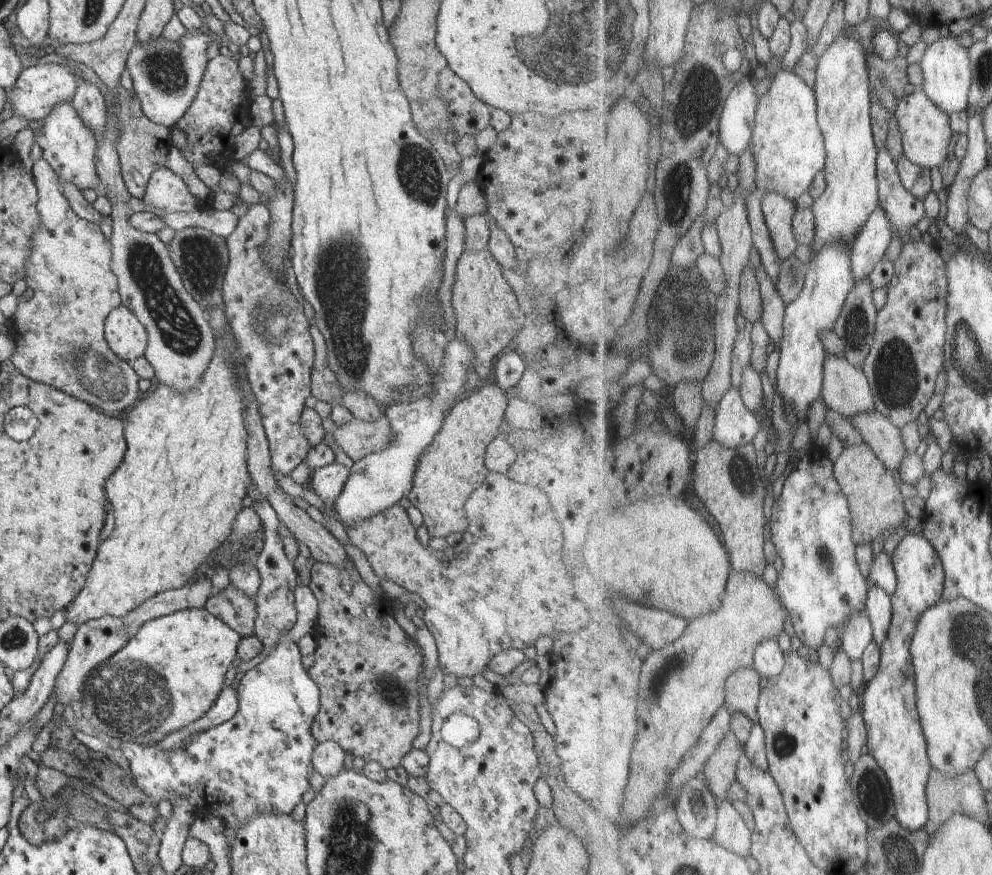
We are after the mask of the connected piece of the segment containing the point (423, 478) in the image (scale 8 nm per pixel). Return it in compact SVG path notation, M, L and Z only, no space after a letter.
M493 380L480 384L477 393L464 398L450 410L440 432L434 436L434 442L422 452L408 500L422 514L430 536L445 537L466 530L468 520L464 504L488 475L486 452L501 431L508 404L508 394Z

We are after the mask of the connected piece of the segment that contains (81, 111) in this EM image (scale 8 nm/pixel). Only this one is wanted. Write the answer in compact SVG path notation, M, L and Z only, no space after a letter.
M78 80L76 93L74 94L72 106L76 108L78 116L86 122L86 126L94 132L97 140L102 138L104 132L104 122L106 122L105 99L100 88L96 84L86 80Z

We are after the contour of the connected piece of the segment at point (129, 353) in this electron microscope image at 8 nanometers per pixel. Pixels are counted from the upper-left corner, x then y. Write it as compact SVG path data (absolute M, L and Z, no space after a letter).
M123 305L106 316L105 338L118 358L132 362L144 356L148 336L140 320Z

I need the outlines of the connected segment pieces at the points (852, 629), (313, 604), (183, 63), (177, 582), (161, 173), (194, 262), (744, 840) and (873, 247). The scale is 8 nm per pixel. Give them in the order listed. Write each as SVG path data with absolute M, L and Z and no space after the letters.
M869 610L856 612L854 618L841 632L839 646L854 660L864 660L864 654L868 652L870 644L875 641L875 627Z
M298 585L294 590L296 608L296 624L288 633L291 640L299 642L300 638L312 634L319 616L318 600L309 586Z
M186 30L186 34L177 42L159 37L156 40L144 42L144 44L142 42L134 44L134 48L132 48L128 56L126 67L130 72L130 76L132 76L134 93L139 100L141 110L151 122L166 126L166 128L172 130L177 126L178 120L181 120L190 109L209 62L206 51L210 41L206 36L204 38L203 34L205 33L199 33L197 30Z
M229 329L224 336L215 338L216 350L208 368L204 370L202 378L198 380L198 384L194 388L190 388L188 392L174 392L174 388L168 388L166 384L159 384L158 388L152 394L146 395L146 398L137 402L128 414L128 424L124 428L124 437L127 445L125 456L118 469L106 480L106 499L114 510L114 518L116 519L114 531L106 540L102 541L98 546L96 557L92 562L90 572L86 576L84 588L66 607L66 621L72 622L78 626L84 624L88 620L93 620L102 616L122 617L128 612L135 610L146 602L148 598L153 598L162 592L171 589L180 589L187 585L188 580L197 572L202 564L210 561L210 556L225 542L230 536L232 530L232 522L234 516L243 510L243 499L248 496L250 486L253 485L250 472L248 471L248 432L246 431L246 420L244 420L244 411L247 409L246 397L251 395L251 391L243 390L241 384L246 382L246 374L238 372L238 368L243 365L238 352L238 342L234 337L233 331Z
M166 167L152 174L143 200L153 211L193 213L200 209L200 202L190 194L182 178Z
M184 228L176 231L169 248L170 258L182 278L186 292L206 311L208 308L225 308L223 296L224 274L229 264L227 239L206 228Z
M731 801L722 802L716 840L726 848L747 857L754 856L754 836L755 832L752 832L738 808Z
M881 206L860 234L854 247L854 269L858 279L867 278L876 270L876 266L886 258L891 240L896 236L896 224L892 224L890 214Z

